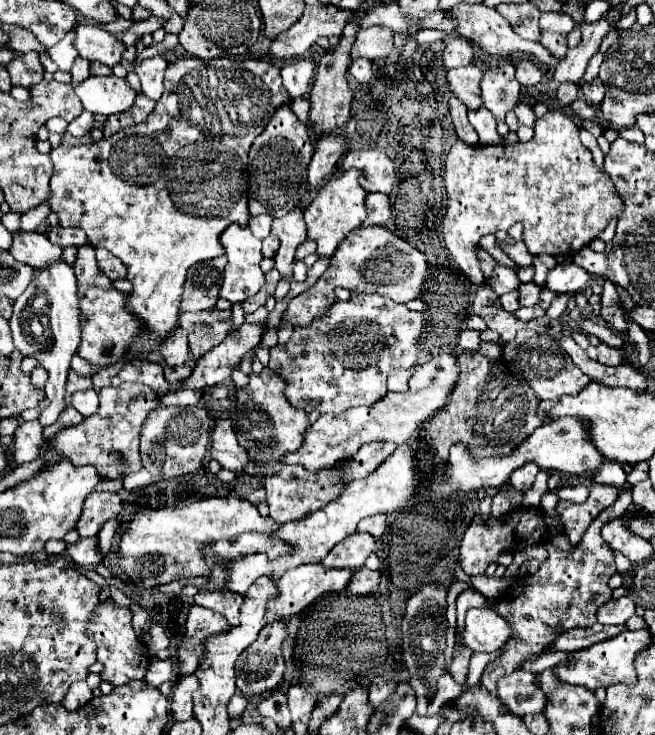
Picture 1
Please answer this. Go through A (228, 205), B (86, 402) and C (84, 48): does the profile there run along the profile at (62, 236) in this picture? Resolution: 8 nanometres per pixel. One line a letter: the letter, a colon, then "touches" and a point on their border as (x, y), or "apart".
A: touches (76, 227)
B: apart
C: apart

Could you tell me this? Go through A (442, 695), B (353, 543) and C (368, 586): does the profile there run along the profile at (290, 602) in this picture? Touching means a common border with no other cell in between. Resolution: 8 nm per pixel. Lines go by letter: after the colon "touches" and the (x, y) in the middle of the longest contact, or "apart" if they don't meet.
A: apart
B: touches (336, 567)
C: touches (349, 580)

